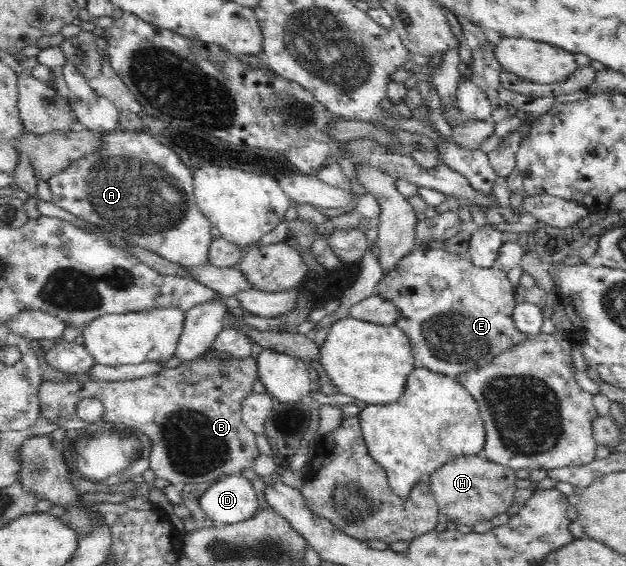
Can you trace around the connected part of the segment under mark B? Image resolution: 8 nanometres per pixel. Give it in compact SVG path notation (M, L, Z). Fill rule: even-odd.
M227 354L226 358L195 358L161 373L115 382L44 381L39 390L40 416L65 430L83 432L89 425L77 415L77 402L83 398L97 398L104 406L102 419L108 426L141 430L151 442L150 469L158 482L179 486L216 481L222 475L239 475L253 469L260 455L258 437L242 421L242 402L254 393L255 381L260 380L258 358L239 359Z

